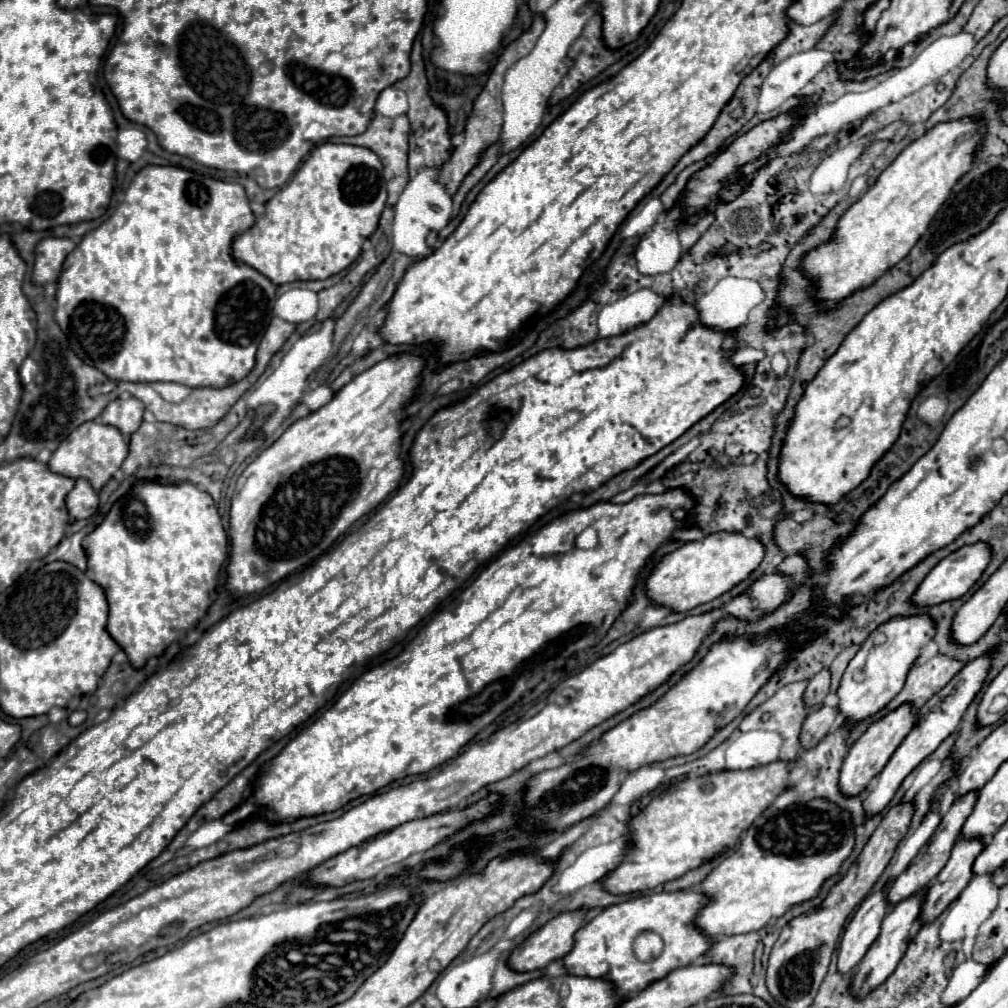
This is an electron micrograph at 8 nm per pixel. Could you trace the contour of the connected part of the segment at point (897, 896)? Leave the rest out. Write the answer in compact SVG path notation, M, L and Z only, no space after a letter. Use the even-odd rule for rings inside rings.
M970 790L968 794L960 796L960 798L954 802L954 806L952 806L952 808L948 810L948 814L942 818L942 822L940 822L940 826L936 828L936 832L932 834L932 838L924 844L924 848L922 848L922 850L918 852L918 856L910 862L910 866L892 882L890 892L888 892L890 904L896 904L896 902L900 902L900 900L912 896L914 892L926 888L926 886L938 876L938 872L940 872L940 870L944 868L944 864L948 862L948 856L950 856L950 852L952 852L956 840L960 838L964 820L972 814L972 810L974 810L974 806L976 806L976 800L978 800L978 790Z

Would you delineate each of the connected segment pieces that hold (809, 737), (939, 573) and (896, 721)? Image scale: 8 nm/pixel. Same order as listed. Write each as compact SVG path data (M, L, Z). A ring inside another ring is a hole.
M822 704L820 708L818 706L812 708L806 722L804 722L802 734L800 734L804 748L816 746L816 742L822 740L832 730L832 726L838 722L838 720L834 720L838 714L840 714L838 708L828 706L828 704Z
M974 542L964 548L958 548L956 552L948 554L940 564L936 564L930 570L930 574L924 578L924 582L916 590L916 604L932 606L932 604L944 602L944 600L954 600L954 598L964 596L974 586L974 582L982 576L982 572L990 564L990 560L992 560L992 548L986 542Z
M906 702L906 704L900 704L896 710L890 710L884 718L872 722L866 728L866 732L852 744L848 756L842 764L840 788L846 796L854 796L854 794L862 792L868 786L868 782L882 772L882 768L890 760L892 752L896 752L896 748L902 744L904 736L908 736L908 732L912 730L912 724L916 724L916 708L914 708L914 704Z

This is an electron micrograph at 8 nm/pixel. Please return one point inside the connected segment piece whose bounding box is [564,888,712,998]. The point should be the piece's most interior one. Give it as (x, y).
(603, 949)

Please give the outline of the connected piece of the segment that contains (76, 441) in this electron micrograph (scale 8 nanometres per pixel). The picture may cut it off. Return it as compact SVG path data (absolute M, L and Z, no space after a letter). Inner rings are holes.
M84 422L80 428L76 428L76 432L72 432L68 438L62 440L62 444L54 450L48 466L52 472L74 480L86 478L96 490L100 490L122 466L126 456L128 456L128 442L124 440L118 428L98 422Z

